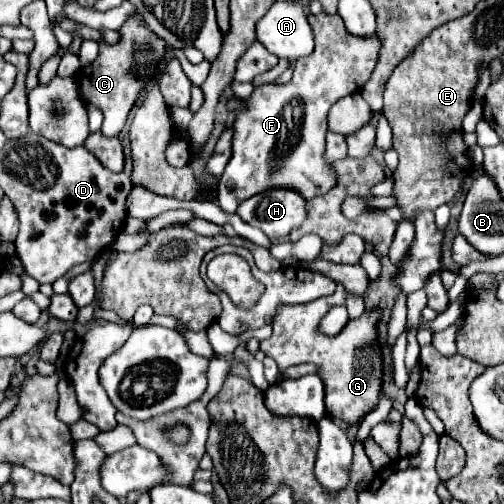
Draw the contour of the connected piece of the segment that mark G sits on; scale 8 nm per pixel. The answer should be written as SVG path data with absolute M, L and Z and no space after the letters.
M339 284L333 296L319 298L299 306L279 306L271 322L273 334L267 340L259 342L259 350L265 352L265 356L273 358L281 372L295 364L315 364L319 368L317 374L323 378L323 386L327 390L327 416L333 420L339 418L349 426L357 426L365 420L369 412L375 410L383 390L383 352L377 334L381 310L371 308L357 320L349 320L339 334L327 336L319 330L319 324L331 306L341 304L341 298L343 290Z

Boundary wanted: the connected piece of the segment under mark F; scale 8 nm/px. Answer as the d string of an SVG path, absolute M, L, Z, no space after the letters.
M309 14L309 22L315 36L315 50L307 58L299 58L293 70L293 78L287 84L267 84L253 90L251 98L235 98L227 100L227 110L231 108L237 114L237 120L233 124L235 136L233 136L233 156L219 178L219 194L217 202L221 198L221 210L227 214L235 214L239 204L245 198L251 198L257 192L263 192L265 188L295 188L303 194L305 200L315 198L317 194L325 194L331 186L335 186L335 174L329 170L329 164L323 158L325 150L325 132L327 132L327 112L329 108L343 96L359 92L367 78L371 76L377 60L379 60L379 34L371 34L371 38L355 38L353 34L347 34L347 28L343 26L343 18L337 14Z

